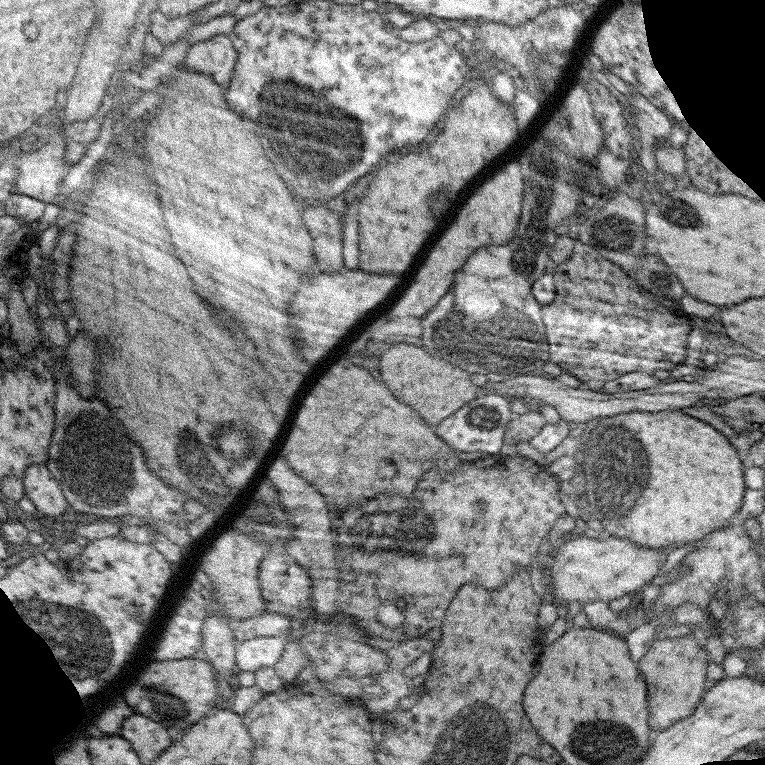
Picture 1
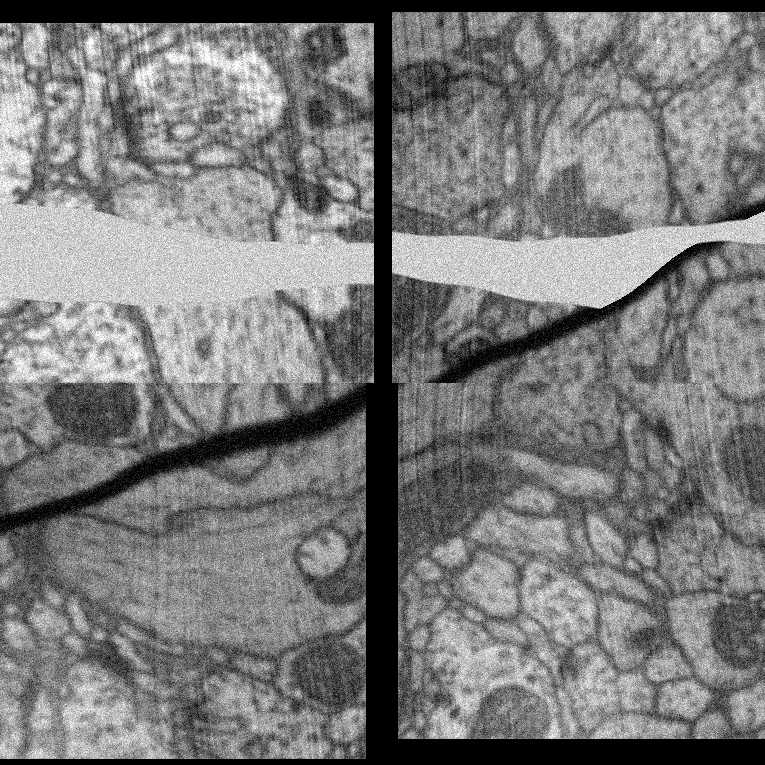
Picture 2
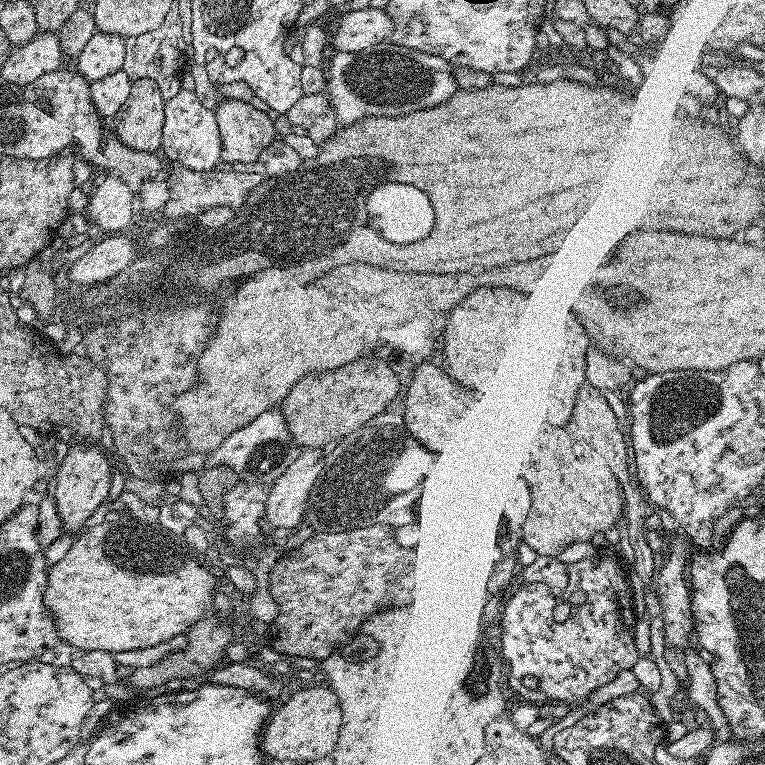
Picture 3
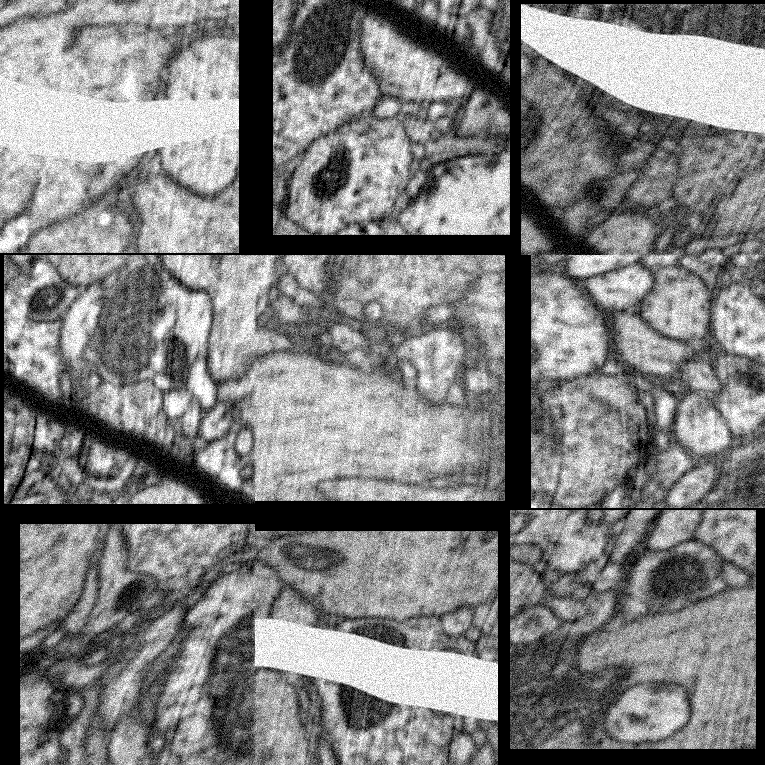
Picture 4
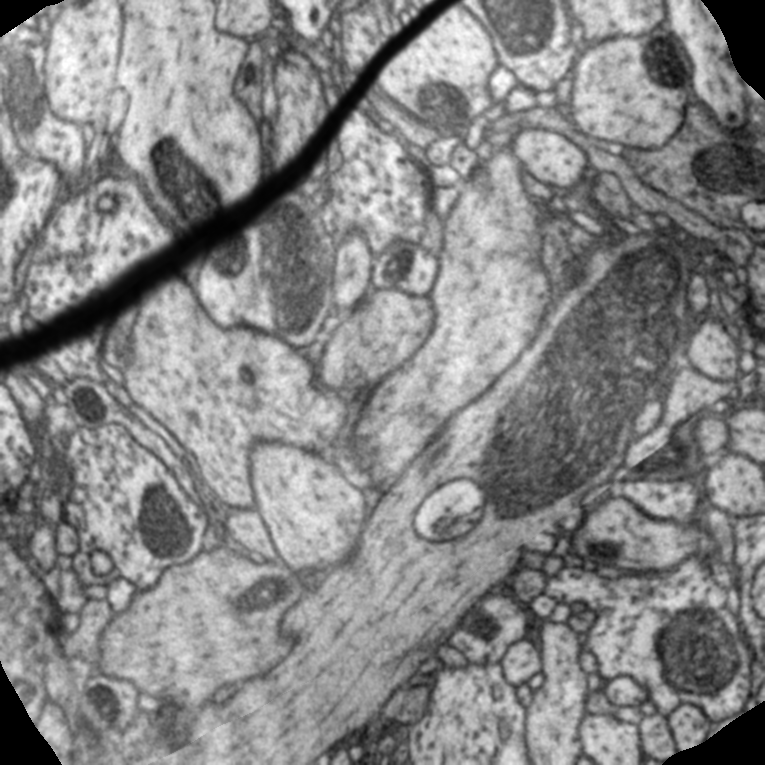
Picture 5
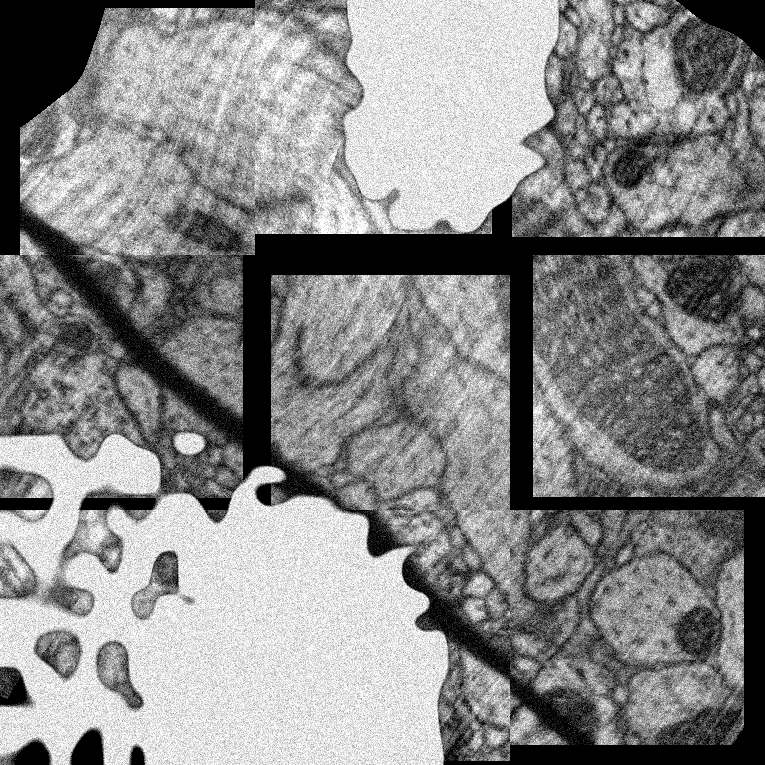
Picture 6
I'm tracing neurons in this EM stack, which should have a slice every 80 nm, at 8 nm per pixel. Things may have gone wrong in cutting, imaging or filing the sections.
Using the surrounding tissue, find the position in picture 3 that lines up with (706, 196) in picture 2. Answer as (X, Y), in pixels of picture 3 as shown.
(16, 577)

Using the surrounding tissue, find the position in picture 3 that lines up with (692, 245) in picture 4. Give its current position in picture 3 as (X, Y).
(140, 476)

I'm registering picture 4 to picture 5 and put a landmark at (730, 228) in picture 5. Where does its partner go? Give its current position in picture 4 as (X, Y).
(553, 76)

